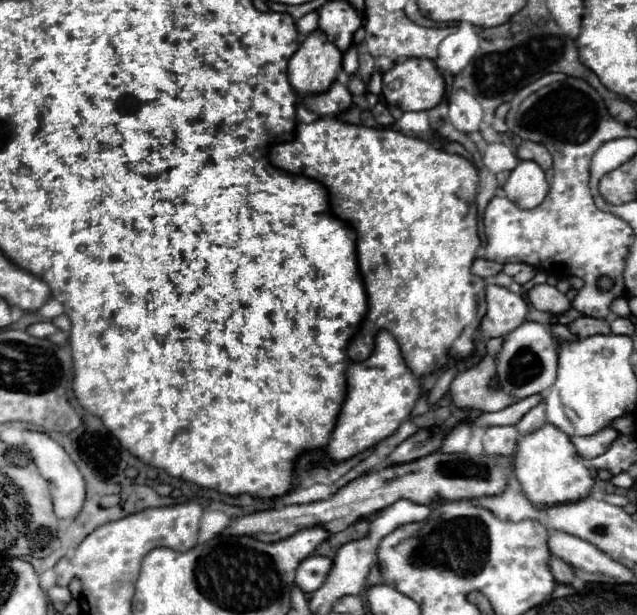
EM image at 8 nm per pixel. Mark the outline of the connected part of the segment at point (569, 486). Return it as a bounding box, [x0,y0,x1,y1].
[515,425,593,507]

